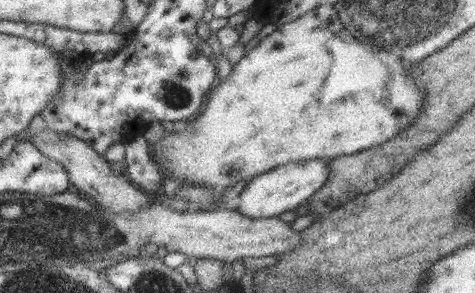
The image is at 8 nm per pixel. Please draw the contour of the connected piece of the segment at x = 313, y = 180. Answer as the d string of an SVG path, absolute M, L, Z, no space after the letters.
M313 158L287 162L247 180L238 195L238 207L235 210L241 213L241 216L253 219L278 216L287 210L295 210L325 183L327 177L329 177L329 160Z

